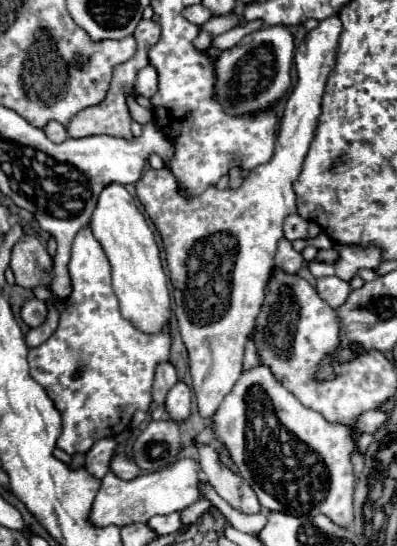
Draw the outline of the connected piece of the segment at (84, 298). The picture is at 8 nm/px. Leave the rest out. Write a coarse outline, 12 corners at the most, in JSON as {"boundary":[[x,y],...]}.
{"boundary":[[75,235],[57,331],[29,351],[85,453],[149,411],[171,335],[121,317],[111,265]]}

